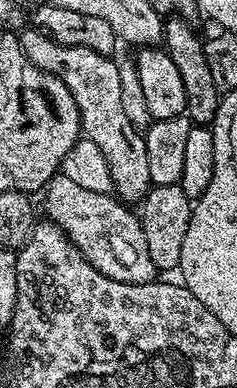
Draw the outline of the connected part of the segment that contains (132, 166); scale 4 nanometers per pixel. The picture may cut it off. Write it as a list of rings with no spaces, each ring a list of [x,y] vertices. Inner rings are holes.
[[[30,26],[21,33],[22,49],[37,68],[51,72],[68,86],[72,98],[76,98],[78,113],[82,119],[82,136],[100,146],[100,154],[108,158],[108,170],[112,174],[113,191],[123,202],[140,202],[152,185],[148,174],[146,137],[128,122],[120,99],[120,70],[111,57],[96,54],[84,46],[64,46]]]

